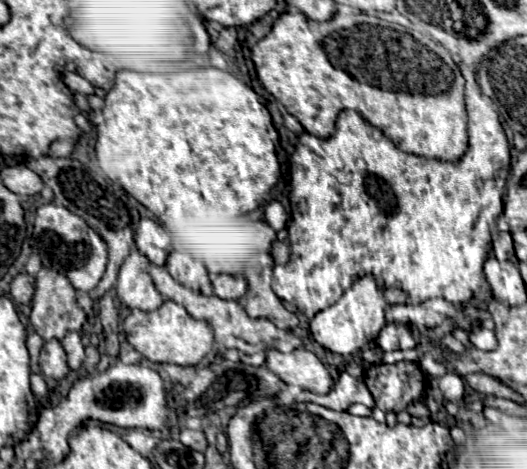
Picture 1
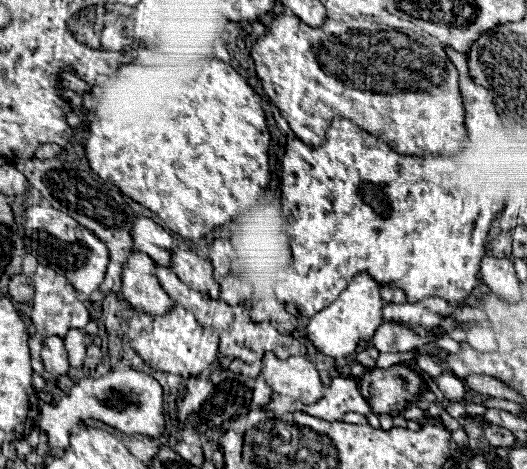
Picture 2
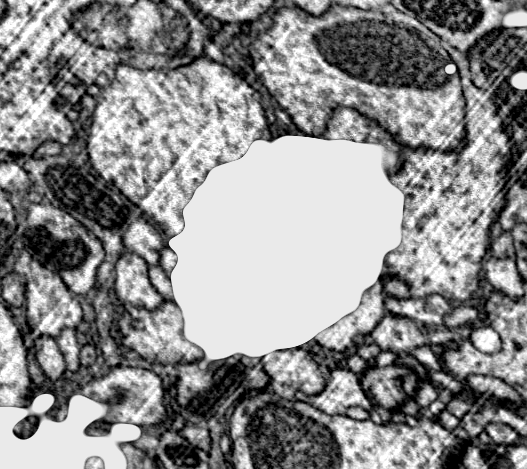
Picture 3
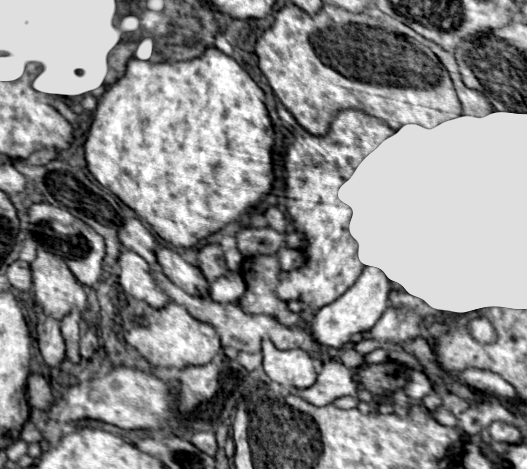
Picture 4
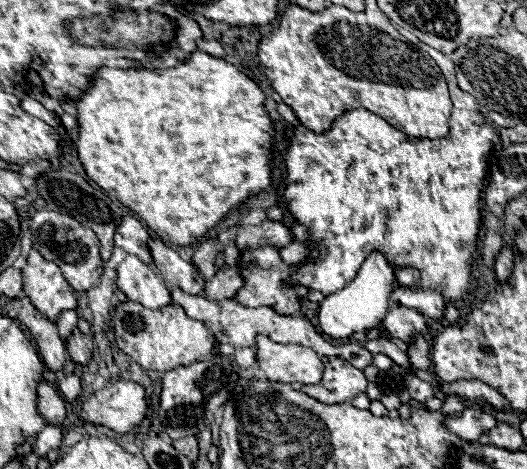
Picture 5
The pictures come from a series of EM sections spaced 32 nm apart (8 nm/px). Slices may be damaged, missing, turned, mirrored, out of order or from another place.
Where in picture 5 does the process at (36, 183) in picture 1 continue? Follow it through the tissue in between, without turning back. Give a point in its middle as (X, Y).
(4, 182)

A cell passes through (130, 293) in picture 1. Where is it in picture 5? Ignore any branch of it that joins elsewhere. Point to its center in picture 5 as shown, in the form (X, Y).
(137, 281)

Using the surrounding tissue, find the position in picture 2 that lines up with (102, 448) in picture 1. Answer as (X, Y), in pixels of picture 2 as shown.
(102, 449)

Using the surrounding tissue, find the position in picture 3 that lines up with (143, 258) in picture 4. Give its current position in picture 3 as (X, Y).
(144, 258)

